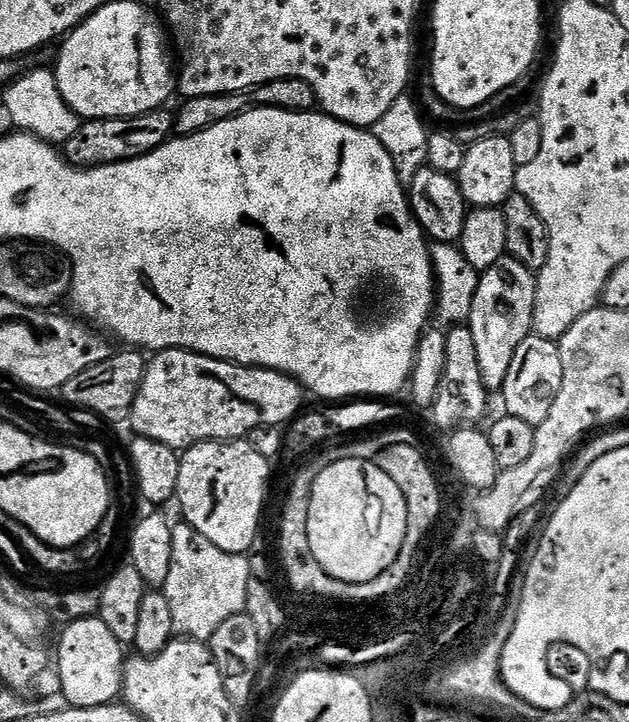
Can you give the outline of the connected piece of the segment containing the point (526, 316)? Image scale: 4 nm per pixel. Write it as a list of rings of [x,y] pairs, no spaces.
[[[505,256],[485,272],[479,273],[476,282],[476,293],[472,299],[470,318],[466,327],[474,334],[474,351],[478,354],[478,370],[482,372],[482,382],[489,393],[496,394],[503,389],[506,380],[506,370],[514,358],[514,350],[522,346],[526,337],[533,335],[534,306],[536,305],[536,276],[526,266],[512,256]]]

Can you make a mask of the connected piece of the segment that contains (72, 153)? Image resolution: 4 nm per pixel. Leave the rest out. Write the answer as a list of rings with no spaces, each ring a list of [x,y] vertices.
[[[167,107],[130,118],[84,120],[78,134],[62,145],[62,155],[69,164],[78,168],[97,168],[103,164],[117,164],[150,154],[167,144],[174,132],[174,116]]]

